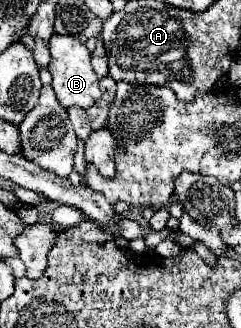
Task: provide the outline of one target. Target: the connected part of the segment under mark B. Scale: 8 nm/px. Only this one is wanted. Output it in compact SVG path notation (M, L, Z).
M53 35L49 41L49 51L51 51L51 63L49 63L49 73L53 75L53 91L61 103L61 107L71 107L71 105L79 105L79 107L89 107L93 105L99 95L99 77L91 67L91 53L87 51L87 47L69 35Z

